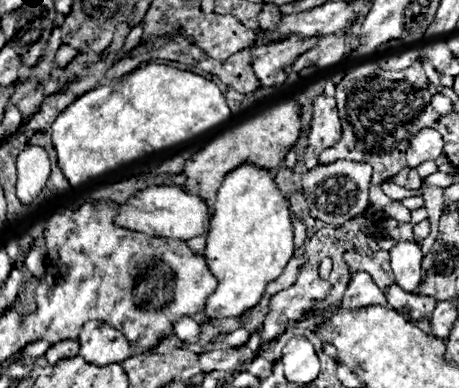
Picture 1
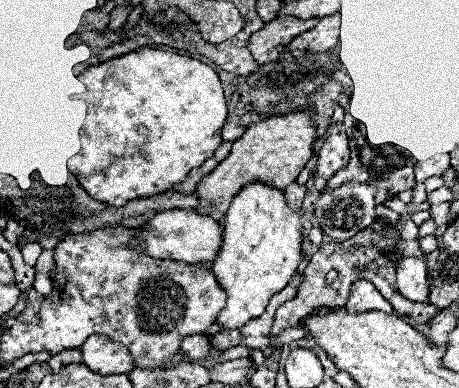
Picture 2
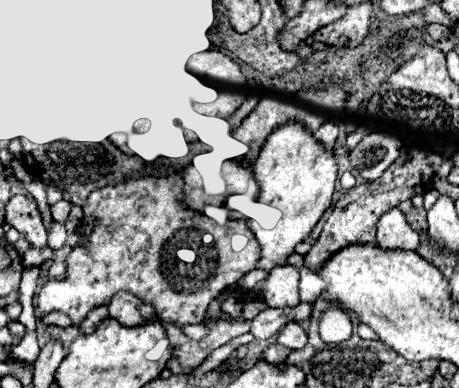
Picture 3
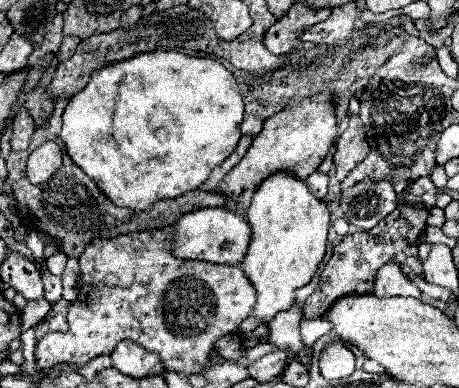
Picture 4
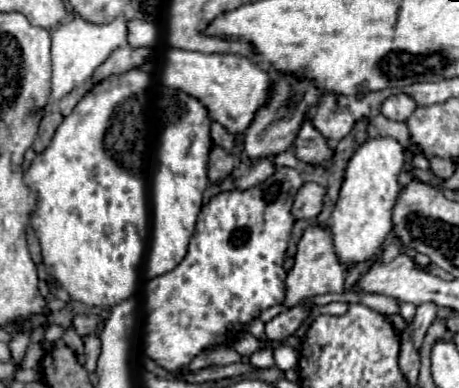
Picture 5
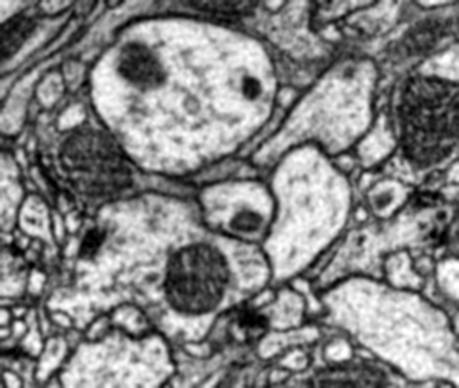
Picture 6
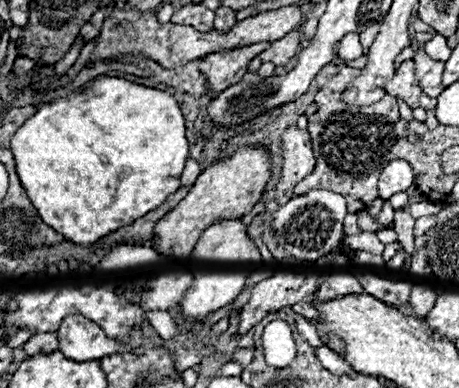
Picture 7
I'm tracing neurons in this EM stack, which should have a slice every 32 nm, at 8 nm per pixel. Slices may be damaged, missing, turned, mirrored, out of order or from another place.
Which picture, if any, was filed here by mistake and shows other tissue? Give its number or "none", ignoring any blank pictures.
5

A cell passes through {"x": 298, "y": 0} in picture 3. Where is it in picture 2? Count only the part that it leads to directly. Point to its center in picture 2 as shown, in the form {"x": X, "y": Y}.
{"x": 267, "y": 8}

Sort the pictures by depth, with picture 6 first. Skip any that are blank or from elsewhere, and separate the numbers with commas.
6, 3, 4, 2, 1, 7

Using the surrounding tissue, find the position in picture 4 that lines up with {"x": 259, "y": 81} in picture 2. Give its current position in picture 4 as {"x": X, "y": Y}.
{"x": 273, "y": 76}

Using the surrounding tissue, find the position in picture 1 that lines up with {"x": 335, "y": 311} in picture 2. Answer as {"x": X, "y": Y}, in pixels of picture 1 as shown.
{"x": 331, "y": 301}

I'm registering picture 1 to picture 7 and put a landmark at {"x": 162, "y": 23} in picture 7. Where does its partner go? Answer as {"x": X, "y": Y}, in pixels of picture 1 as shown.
{"x": 204, "y": 15}

